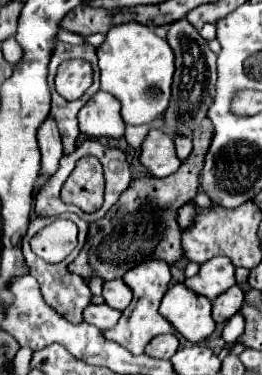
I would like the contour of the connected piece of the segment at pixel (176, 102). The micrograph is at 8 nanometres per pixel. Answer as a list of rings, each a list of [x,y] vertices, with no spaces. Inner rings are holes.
[[[183,17],[169,25],[167,43],[175,53],[175,75],[171,87],[171,105],[167,113],[163,113],[165,133],[175,137],[193,137],[195,129],[201,127],[207,117],[207,109],[211,109],[211,101],[215,99],[215,81],[217,81],[217,55],[209,49],[209,43],[195,31],[189,33],[189,21]]]

